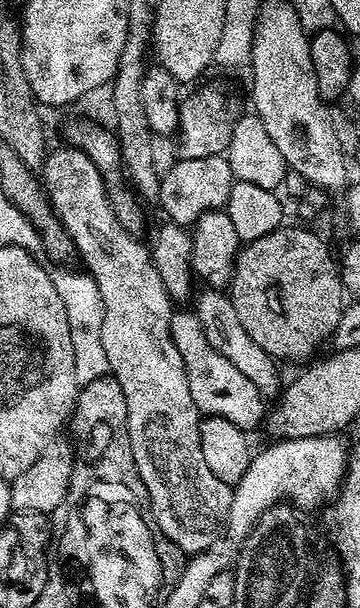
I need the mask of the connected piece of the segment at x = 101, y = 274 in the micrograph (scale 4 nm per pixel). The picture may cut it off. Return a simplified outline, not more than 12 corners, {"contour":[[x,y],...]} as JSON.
{"contour":[[74,145],[41,184],[105,305],[101,341],[155,524],[190,557],[233,487],[148,244]]}

